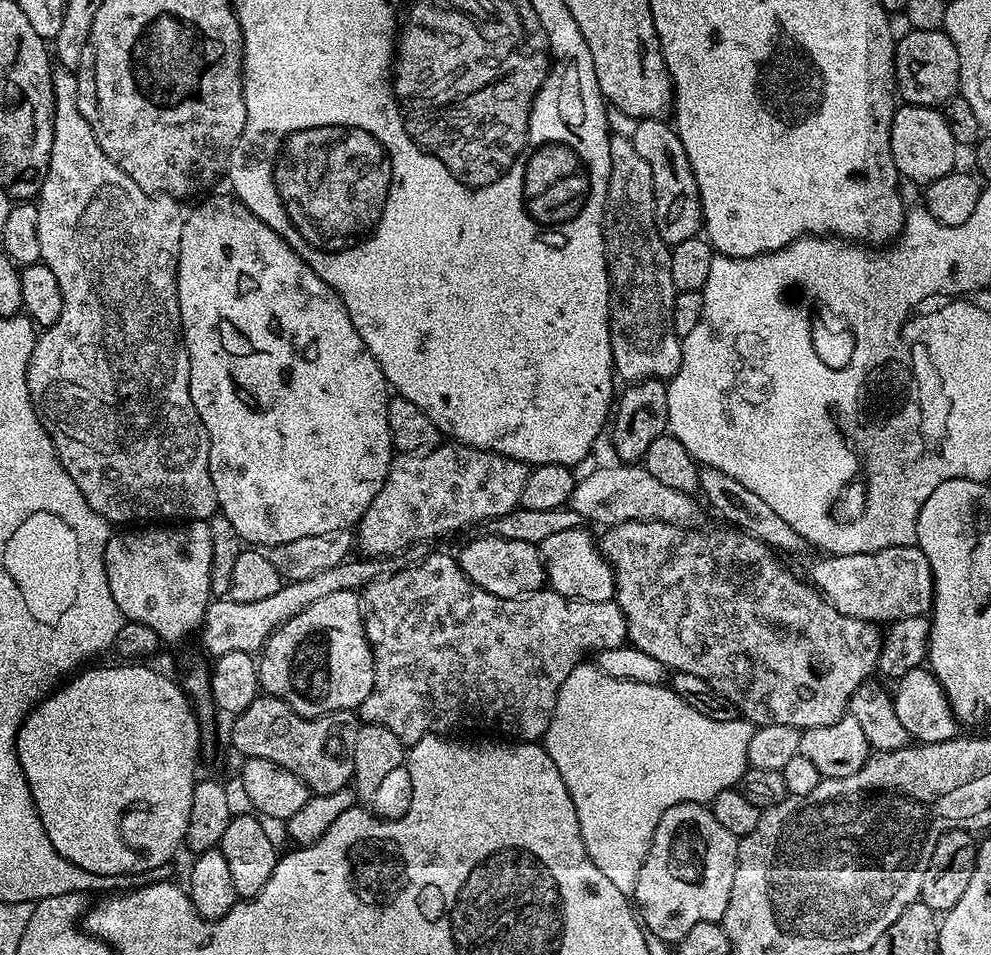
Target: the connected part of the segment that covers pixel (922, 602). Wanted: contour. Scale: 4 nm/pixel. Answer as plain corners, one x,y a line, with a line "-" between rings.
911,544
866,554
821,555
806,573
813,588
850,618
869,622
891,622
923,616
932,611
932,571
922,550

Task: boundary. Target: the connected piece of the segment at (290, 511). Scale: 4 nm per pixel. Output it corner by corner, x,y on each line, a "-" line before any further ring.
225,194
225,196
212,196
209,200
202,201
192,213
190,211
187,213
184,221
184,229
182,230
182,238
180,239
178,270
176,271
176,289
178,290
180,331
182,333
184,346
188,349
188,361
190,362
190,398
194,402
194,410
198,410
198,418
202,422
206,434
209,436
210,481
214,482
214,494
219,504
219,511
230,522
230,526
234,526
234,530
239,534
241,541
248,546
264,546
260,544
271,546
281,544
282,542
294,542
297,538
310,538
311,536
330,534
334,530
342,530
343,528
349,530
355,529
357,525
359,525
362,514
366,514
370,502
374,502
378,490
382,490
382,482
386,482
388,467
391,466
394,459
394,449
392,446
390,426
388,425
390,385
388,381
384,379
379,362
370,354
366,342
362,342
358,330
354,330
354,322
350,322
350,314
346,310
342,298
329,284
322,282
322,278
318,278
318,274
314,274
314,270
310,270
308,263
305,262
283,238
278,234
274,234
274,232
270,230
270,226
266,226
266,222
262,222
246,205
241,204
239,200
228,194

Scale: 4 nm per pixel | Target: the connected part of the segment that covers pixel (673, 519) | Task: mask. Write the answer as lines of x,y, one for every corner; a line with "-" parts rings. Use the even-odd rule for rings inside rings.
613,463
613,468
596,468
577,479
570,506
589,525
611,526
631,520
661,520
667,524
691,525
696,504
687,492
670,490
639,463

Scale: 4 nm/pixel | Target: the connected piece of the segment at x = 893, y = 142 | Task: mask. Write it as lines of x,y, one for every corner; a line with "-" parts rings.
917,104
897,107
890,126
890,150
897,173
919,186
926,186
957,167
958,146
954,134
950,134
950,126
946,126
943,111
935,108
923,108

